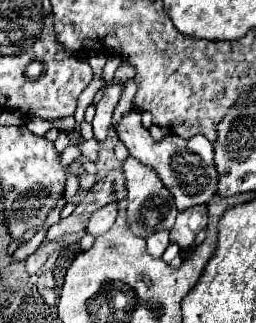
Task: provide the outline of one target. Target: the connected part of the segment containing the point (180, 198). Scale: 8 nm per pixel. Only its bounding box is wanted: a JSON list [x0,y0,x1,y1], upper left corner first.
[114,108,216,210]

